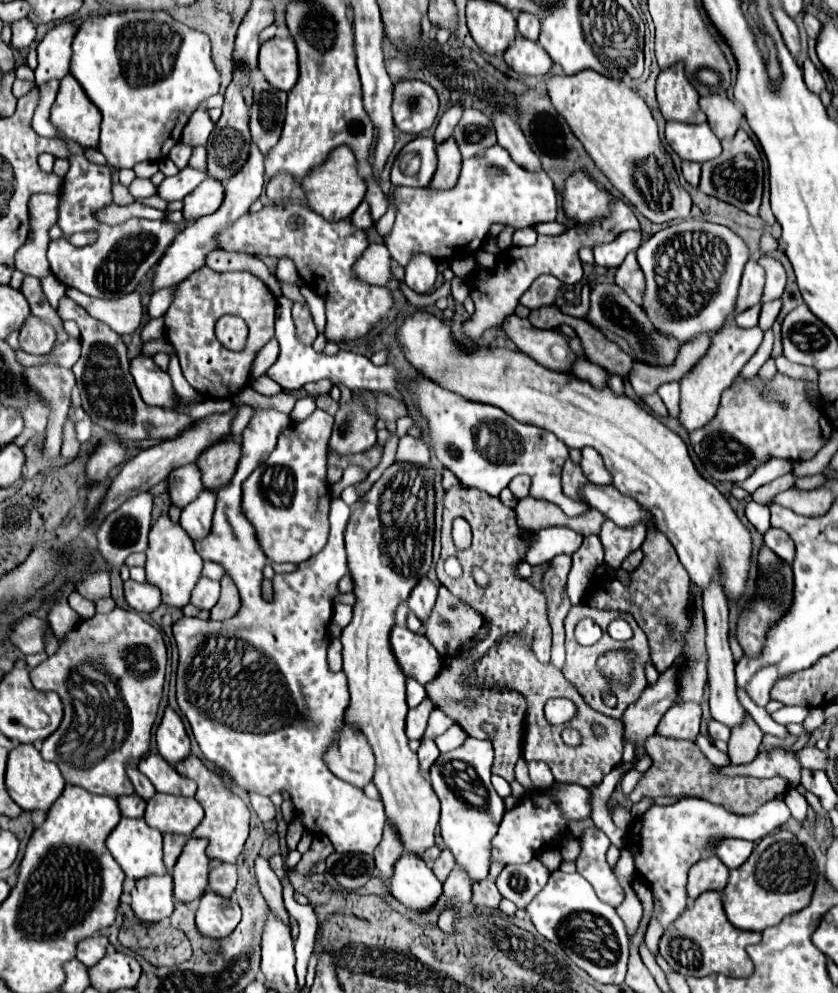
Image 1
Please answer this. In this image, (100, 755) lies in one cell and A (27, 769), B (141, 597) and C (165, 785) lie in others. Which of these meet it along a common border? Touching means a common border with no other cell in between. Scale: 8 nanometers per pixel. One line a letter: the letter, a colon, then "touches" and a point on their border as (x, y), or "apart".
A: touches (55, 764)
B: touches (137, 612)
C: touches (141, 759)

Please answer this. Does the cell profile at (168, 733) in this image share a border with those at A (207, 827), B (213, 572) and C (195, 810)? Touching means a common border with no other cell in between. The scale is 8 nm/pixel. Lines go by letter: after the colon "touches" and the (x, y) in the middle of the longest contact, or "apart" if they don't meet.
A: touches (183, 760)
B: apart
C: apart

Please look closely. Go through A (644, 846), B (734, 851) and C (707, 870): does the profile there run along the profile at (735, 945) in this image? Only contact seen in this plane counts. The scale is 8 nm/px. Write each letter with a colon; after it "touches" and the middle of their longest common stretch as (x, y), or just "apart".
A: touches (678, 916)
B: apart
C: touches (705, 891)

